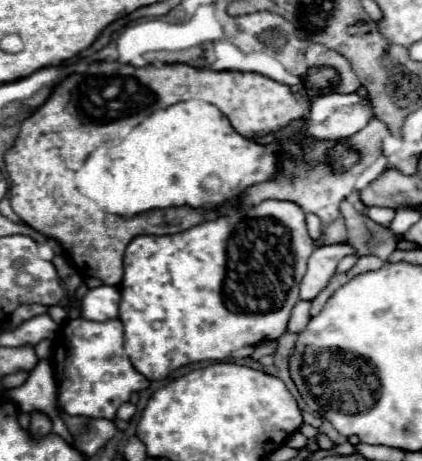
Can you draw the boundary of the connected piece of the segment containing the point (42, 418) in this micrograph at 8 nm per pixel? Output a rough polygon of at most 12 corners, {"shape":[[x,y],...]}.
{"shape":[[32,413],[30,433],[48,435],[52,421],[46,413]]}

